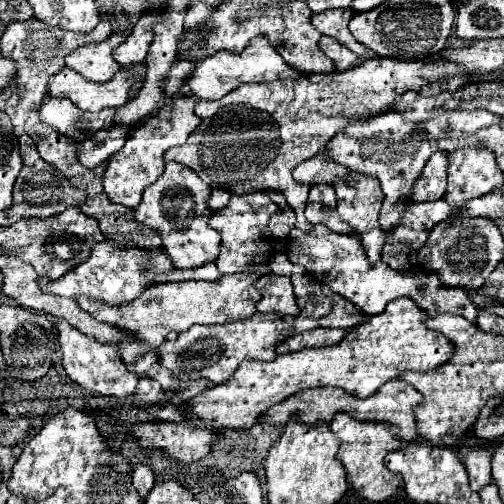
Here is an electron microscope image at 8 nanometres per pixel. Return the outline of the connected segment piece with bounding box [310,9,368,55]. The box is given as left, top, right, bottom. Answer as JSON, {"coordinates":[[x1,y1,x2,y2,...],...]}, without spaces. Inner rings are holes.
{"coordinates":[[326,9,324,13,314,13,310,17,310,21,322,35,334,37,338,43,346,45,356,55,364,55,368,49,364,45,360,45,348,31,348,23,350,23,352,15,354,15,352,9]]}

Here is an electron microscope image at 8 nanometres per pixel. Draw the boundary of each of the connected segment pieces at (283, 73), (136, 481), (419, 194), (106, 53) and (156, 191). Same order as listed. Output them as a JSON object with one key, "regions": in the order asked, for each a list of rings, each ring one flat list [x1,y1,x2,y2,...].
{"regions":[[[258,36,258,39,252,39,248,47,240,53,228,53,228,51,218,51,210,57,206,57,200,63,200,69,196,69,196,77,188,81,190,91,200,97,200,99,220,99,232,89,244,85,244,83,272,83,272,81,286,81,286,79,296,79,300,77,298,71,284,63,284,59,276,53,276,49,268,43,264,36]],[[136,465,134,473,132,473,132,485,138,491,140,497,148,497,148,493,154,487,154,473,150,467,144,465]],[[446,153,432,155,412,187,410,201,414,201,414,203,438,201,440,197,444,197,444,193,446,193,446,169,448,169]],[[112,33,108,41,96,45,84,45,66,57,66,67,76,69,82,77,96,83,106,83,120,69,112,57,112,49,116,49,126,37,122,33]],[[166,163,162,177,144,189,142,203,134,209,134,219,158,231,164,243,164,251,170,257,174,269,196,269,206,263,214,263,220,253,220,233,208,227,212,211,208,209,208,197,212,187,206,185,192,169,180,163]]]}

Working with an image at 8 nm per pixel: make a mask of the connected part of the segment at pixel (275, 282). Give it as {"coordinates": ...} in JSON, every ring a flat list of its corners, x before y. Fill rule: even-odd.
{"coordinates":[[264,275,256,281,256,287,262,293,256,309,260,313,276,313,276,315,298,315,298,303,294,295,294,287,290,277,280,275]]}

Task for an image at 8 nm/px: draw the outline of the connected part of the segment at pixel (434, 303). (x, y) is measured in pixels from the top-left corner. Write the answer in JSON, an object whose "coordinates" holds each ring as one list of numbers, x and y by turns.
{"coordinates":[[314,225,312,233,292,233,286,243,286,253,292,263,302,265,306,271,314,273,314,277,322,283,328,283,328,287,342,295,344,299,352,301,358,305,358,309,366,315,378,315,386,309,386,305,398,297,410,297,422,311,426,311,430,317,440,315,440,313,452,313,452,315,462,315,466,317,472,325,476,325,478,319,478,309,472,305,468,293,464,289,448,289,440,283,440,279,430,273,404,273,404,271,394,271,382,261,370,263,364,247,358,237,348,237,348,235,338,235,332,233,326,225]]}

